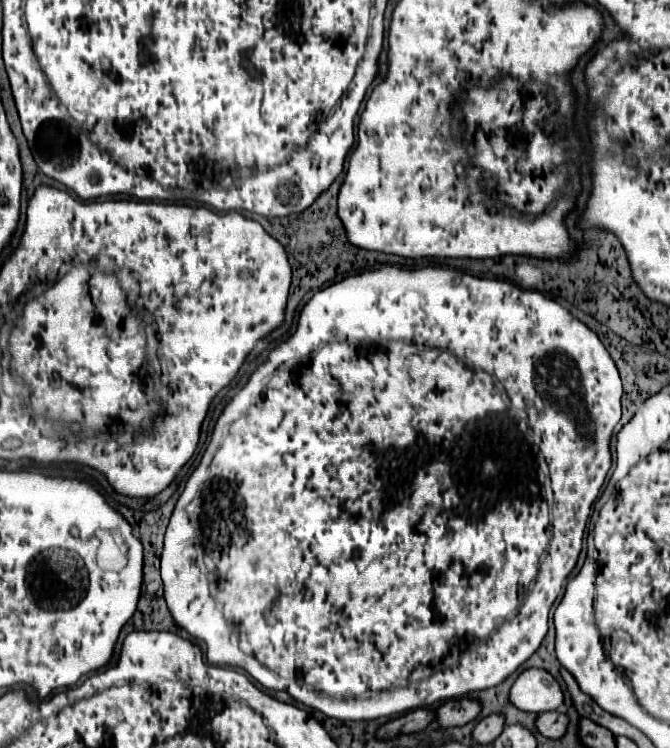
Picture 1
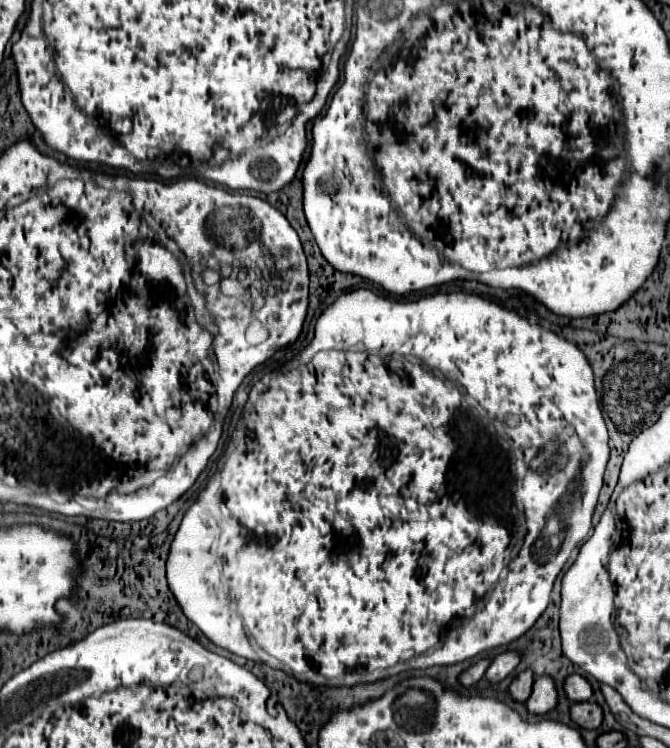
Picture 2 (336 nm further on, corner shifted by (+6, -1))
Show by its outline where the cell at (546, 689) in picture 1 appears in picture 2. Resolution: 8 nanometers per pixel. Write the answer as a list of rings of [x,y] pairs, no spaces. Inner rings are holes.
[[[569,675],[563,683],[563,691],[569,697],[569,701],[573,701],[573,703],[575,701],[587,701],[593,695],[591,685],[581,675]]]

